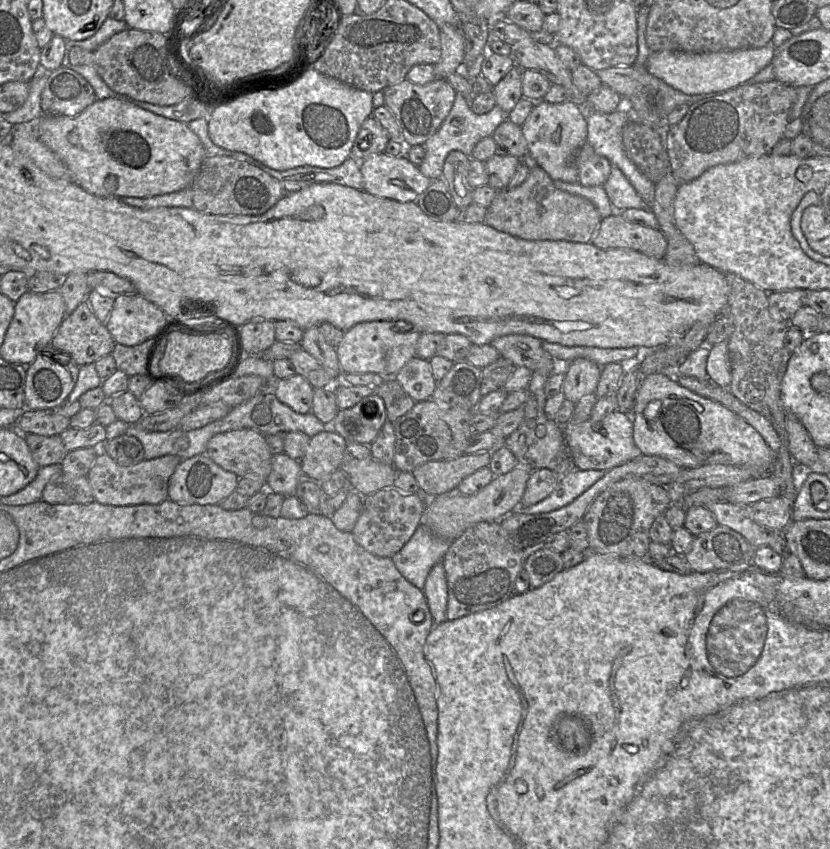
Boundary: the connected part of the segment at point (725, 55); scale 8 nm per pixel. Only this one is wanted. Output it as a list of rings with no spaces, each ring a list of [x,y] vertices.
[[[772,45],[712,53],[660,51],[651,52],[645,67],[651,75],[686,95],[721,93],[749,82],[772,63],[774,53]]]

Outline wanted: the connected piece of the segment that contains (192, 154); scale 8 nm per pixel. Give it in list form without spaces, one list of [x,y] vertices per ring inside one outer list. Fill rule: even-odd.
[[[106,98],[103,100],[96,99],[90,106],[74,117],[41,114],[40,117],[34,120],[36,120],[35,129],[37,137],[64,163],[70,179],[88,193],[99,197],[116,199],[124,197],[148,198],[183,190],[192,184],[203,160],[206,157],[202,142],[200,141],[199,137],[193,131],[191,131],[191,129],[189,129],[186,123],[153,114],[135,105],[127,102],[121,102],[113,98]]]

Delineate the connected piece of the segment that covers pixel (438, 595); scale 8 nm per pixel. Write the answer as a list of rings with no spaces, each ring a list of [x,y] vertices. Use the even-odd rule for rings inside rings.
[[[442,561],[435,564],[429,572],[423,588],[423,593],[434,623],[437,624],[446,621],[448,592]]]

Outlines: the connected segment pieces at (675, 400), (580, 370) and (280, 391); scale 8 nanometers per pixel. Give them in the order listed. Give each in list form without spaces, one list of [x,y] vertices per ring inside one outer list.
[[[667,374],[643,376],[635,394],[631,413],[633,440],[644,456],[659,456],[681,469],[706,465],[739,465],[770,473],[774,454],[743,418],[719,403],[679,385]]]
[[[578,358],[565,368],[562,391],[565,398],[575,404],[584,396],[595,393],[600,379],[601,369],[595,362]]]
[[[300,375],[276,381],[273,393],[296,413],[308,414],[312,411],[314,388]]]

